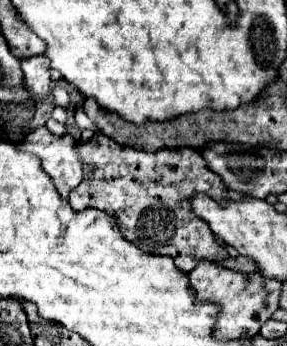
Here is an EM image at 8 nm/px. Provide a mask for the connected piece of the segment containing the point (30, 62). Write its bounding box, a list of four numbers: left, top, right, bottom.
[21,55,51,101]

